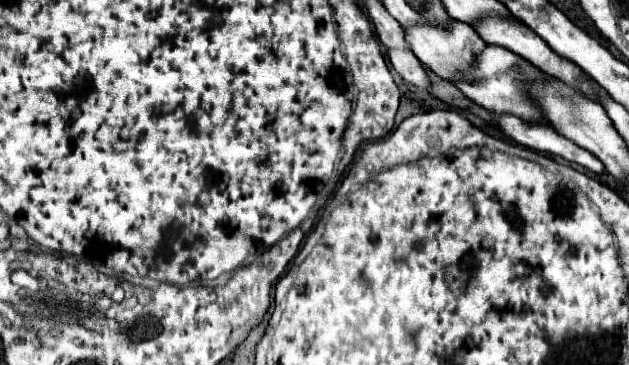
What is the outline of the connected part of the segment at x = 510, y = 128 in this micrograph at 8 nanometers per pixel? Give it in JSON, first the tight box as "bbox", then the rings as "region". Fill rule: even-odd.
{"bbox":[495,116,605,174],"region":[[[495,116],[499,120],[501,130],[513,138],[517,144],[523,144],[531,150],[537,152],[545,152],[545,154],[553,154],[553,156],[561,156],[569,162],[581,164],[587,170],[595,172],[595,174],[603,174],[605,166],[601,164],[599,158],[595,158],[591,152],[579,148],[577,144],[573,144],[571,140],[567,140],[565,136],[561,136],[555,128],[547,126],[547,124],[535,124],[535,122],[523,122],[517,116]]]}

